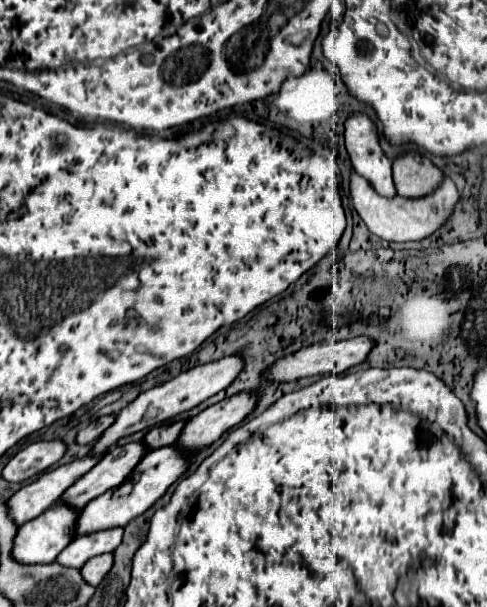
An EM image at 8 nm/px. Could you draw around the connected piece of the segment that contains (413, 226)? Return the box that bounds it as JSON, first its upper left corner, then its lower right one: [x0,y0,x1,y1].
[349,170,459,242]

